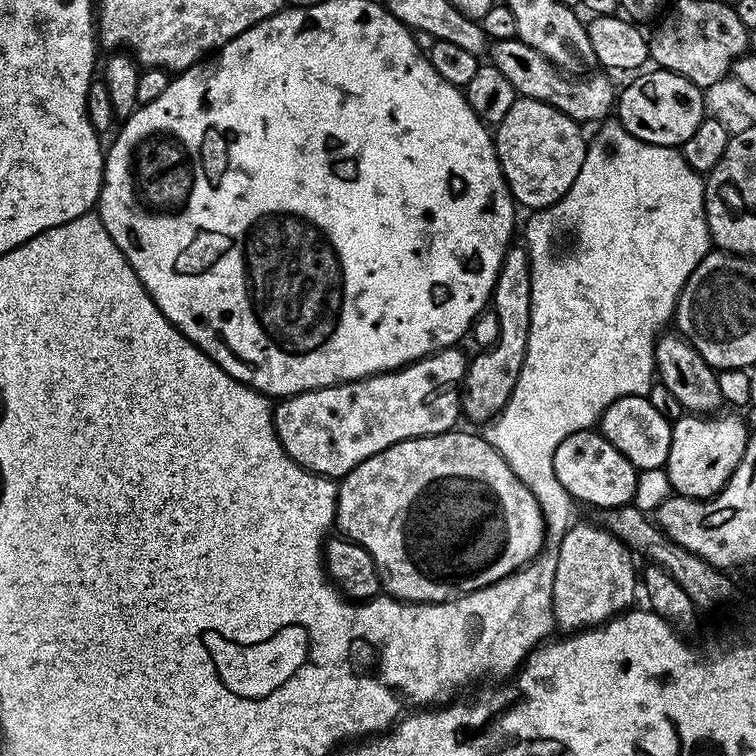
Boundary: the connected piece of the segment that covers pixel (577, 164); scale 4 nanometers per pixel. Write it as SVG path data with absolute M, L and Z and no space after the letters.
M521 96L510 106L506 118L494 128L496 157L502 174L521 209L539 210L557 204L574 186L586 158L586 135L579 123L546 102Z

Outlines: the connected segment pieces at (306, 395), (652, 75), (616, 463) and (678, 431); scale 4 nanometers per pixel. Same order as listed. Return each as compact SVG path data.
M459 347L442 348L438 352L432 353L431 356L424 356L420 360L415 360L413 364L406 364L402 368L397 368L395 372L380 372L376 376L365 376L362 380L350 380L346 384L332 384L328 388L315 388L313 392L300 392L296 396L289 396L281 399L274 408L274 423L276 433L286 450L286 454L296 464L300 464L309 472L317 472L320 476L329 478L343 478L354 466L366 462L374 454L386 450L403 440L413 440L419 436L441 436L443 432L451 432L457 427L456 419L459 421L462 416L460 406L461 393L458 391L458 385L464 379L464 372L468 368L466 356L460 353Z
M648 71L633 75L633 80L619 89L614 105L615 115L620 115L618 123L634 138L647 144L667 148L683 146L686 138L690 138L706 118L705 93L694 82L673 72Z
M598 430L575 432L570 434L570 438L562 438L558 450L554 450L552 465L554 474L558 474L558 482L562 482L562 486L572 496L573 501L580 503L581 500L584 504L593 504L594 507L600 508L599 510L632 504L638 470L629 462L626 454L622 454L622 450L614 450L614 446L610 446L610 442Z
M728 410L725 416L721 414L685 414L672 421L672 437L670 438L670 454L668 455L668 462L666 465L666 471L669 478L669 486L671 491L677 496L689 496L691 500L708 500L712 496L716 496L726 486L726 482L734 474L734 470L738 466L738 462L742 462L742 454L746 450L748 445L748 434L750 431L749 425L744 425L744 420L740 416L735 416L735 411Z

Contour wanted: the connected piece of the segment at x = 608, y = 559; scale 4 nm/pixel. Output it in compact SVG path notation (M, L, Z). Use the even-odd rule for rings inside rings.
M573 523L564 531L562 542L558 546L558 566L554 566L554 594L552 595L552 618L557 629L561 628L561 633L571 634L579 632L585 628L595 628L601 624L605 624L607 620L611 620L613 616L619 616L625 610L631 609L632 604L636 600L636 592L638 596L638 568L636 572L637 561L634 559L633 553L629 552L628 547L615 536L613 532L609 532L607 528L596 524L579 524Z

